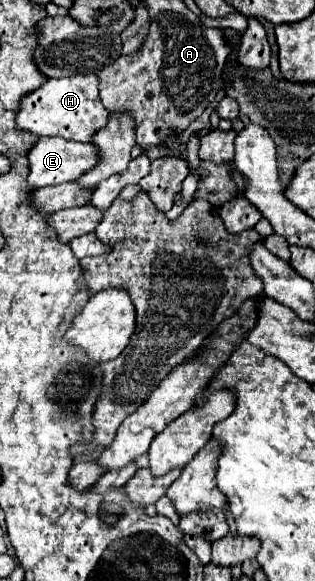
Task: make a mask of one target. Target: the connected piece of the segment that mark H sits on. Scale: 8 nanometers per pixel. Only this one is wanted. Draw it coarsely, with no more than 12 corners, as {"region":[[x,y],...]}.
{"region":[[98,77],[48,79],[16,123],[90,143],[108,123]]}

